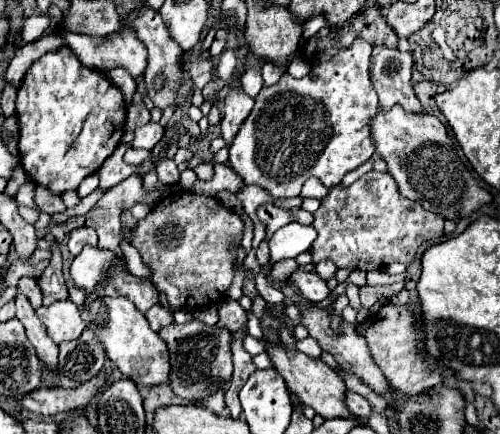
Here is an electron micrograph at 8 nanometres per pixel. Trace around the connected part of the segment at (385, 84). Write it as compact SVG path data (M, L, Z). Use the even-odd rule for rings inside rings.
M376 46L370 66L372 84L380 96L382 110L402 104L406 112L422 112L420 100L412 88L412 54Z

